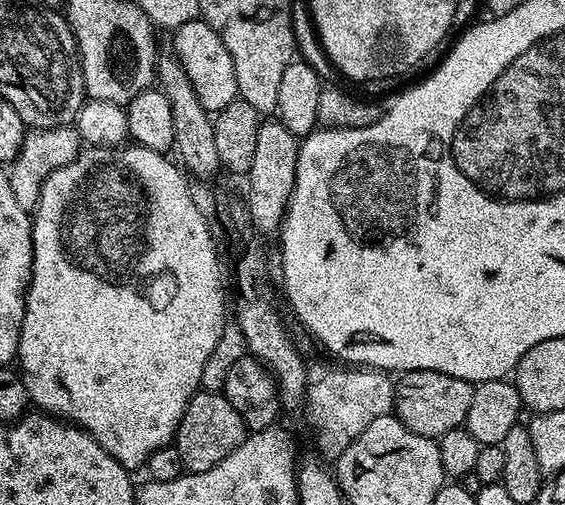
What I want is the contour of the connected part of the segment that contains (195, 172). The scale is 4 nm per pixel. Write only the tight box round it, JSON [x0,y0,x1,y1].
[156,54,222,182]

